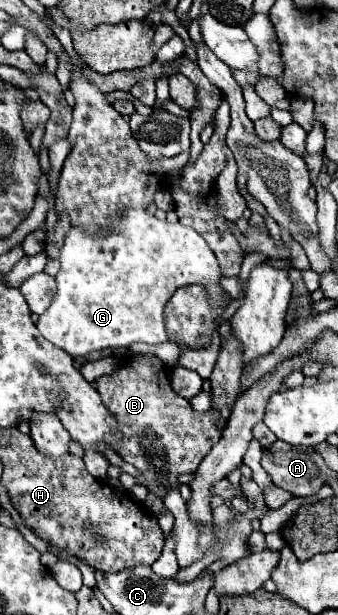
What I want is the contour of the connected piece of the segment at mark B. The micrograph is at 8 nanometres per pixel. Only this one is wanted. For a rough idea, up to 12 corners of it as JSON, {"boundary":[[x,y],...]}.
{"boundary":[[154,355],[98,377],[116,453],[152,495],[178,489],[222,437]]}

